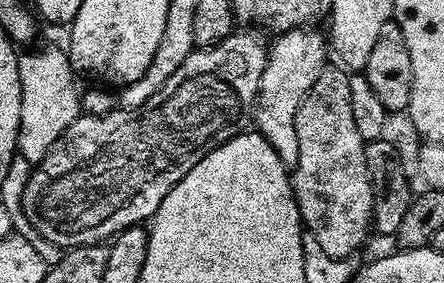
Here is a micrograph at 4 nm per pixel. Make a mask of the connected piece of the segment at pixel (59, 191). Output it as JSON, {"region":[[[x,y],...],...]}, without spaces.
{"region":[[[257,29],[245,30],[248,31],[244,35],[232,32],[220,44],[199,49],[196,54],[198,74],[184,79],[183,82],[175,81],[174,91],[172,86],[172,89],[161,97],[151,98],[141,110],[115,108],[100,115],[83,113],[59,136],[54,147],[46,155],[49,174],[60,174],[50,190],[46,206],[48,212],[60,220],[64,196],[64,212],[68,214],[66,222],[70,222],[66,224],[66,228],[76,232],[76,236],[70,236],[72,242],[77,242],[79,246],[95,245],[98,240],[107,241],[122,229],[137,225],[145,221],[146,217],[153,217],[164,198],[180,180],[184,180],[190,169],[195,168],[196,164],[217,146],[225,144],[235,136],[236,129],[230,122],[224,123],[223,126],[206,126],[206,82],[214,85],[216,101],[231,102],[234,105],[235,124],[242,126],[246,122],[247,125],[247,114],[254,105],[262,70],[266,66],[268,42],[258,35],[261,33]]]}

